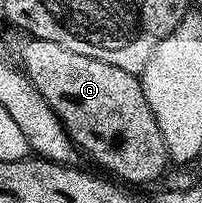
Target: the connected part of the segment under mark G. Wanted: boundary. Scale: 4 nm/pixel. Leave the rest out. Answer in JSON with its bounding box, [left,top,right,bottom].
[19,37,169,186]

